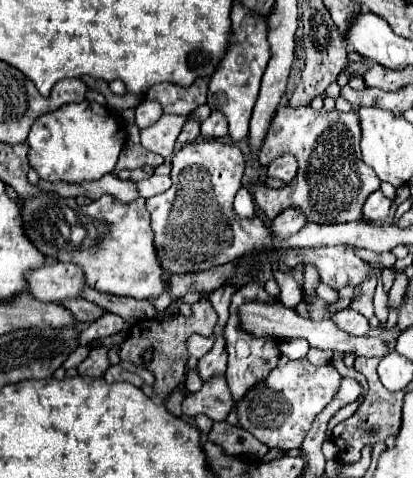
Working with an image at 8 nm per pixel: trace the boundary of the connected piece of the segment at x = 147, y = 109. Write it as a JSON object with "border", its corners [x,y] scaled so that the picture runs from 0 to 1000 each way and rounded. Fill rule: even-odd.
{"border":[[[341,211],[332,224],[327,224],[327,257],[332,266],[366,266],[385,245],[390,245],[390,220],[380,211]]]}

